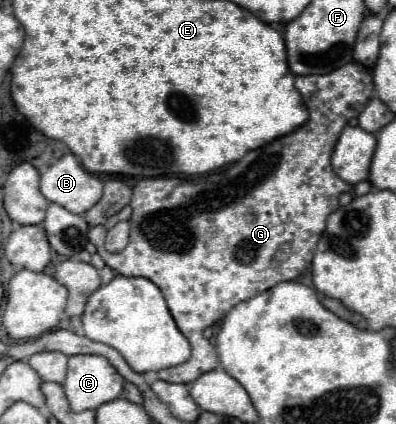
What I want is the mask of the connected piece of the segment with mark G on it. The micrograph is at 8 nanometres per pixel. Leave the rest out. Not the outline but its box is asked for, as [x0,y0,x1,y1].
[97,62,373,346]

